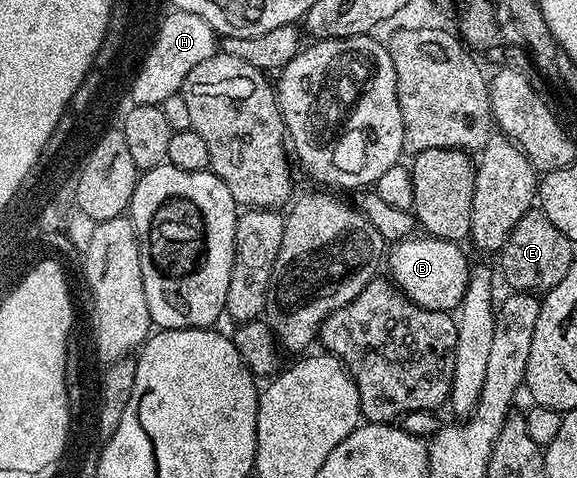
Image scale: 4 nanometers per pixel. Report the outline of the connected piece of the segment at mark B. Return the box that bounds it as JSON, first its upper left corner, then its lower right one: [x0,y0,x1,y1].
[386,236,470,312]

